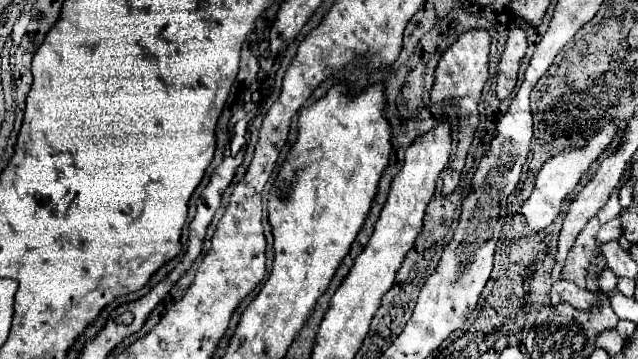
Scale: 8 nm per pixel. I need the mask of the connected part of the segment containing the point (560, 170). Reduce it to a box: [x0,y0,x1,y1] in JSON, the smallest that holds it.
[522,121,618,233]

